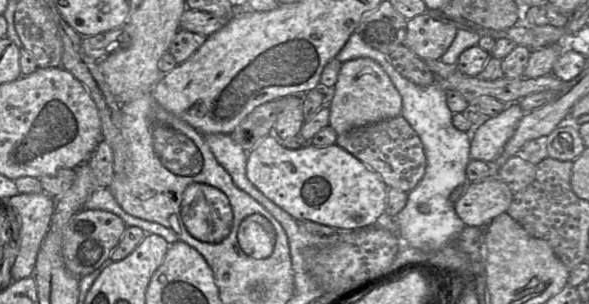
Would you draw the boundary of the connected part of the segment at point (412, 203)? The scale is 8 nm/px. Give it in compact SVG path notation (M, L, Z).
M356 32L351 34L335 58L341 63L357 58L370 58L376 61L399 92L402 100L400 115L410 124L422 142L426 169L418 185L408 192L406 206L396 215L397 234L404 244L424 253L441 250L451 244L466 226L457 215L449 196L457 186L468 182L466 168L471 160L471 134L454 127L453 113L446 103L446 88L439 80L422 87L404 78L394 69L388 54L368 46Z

